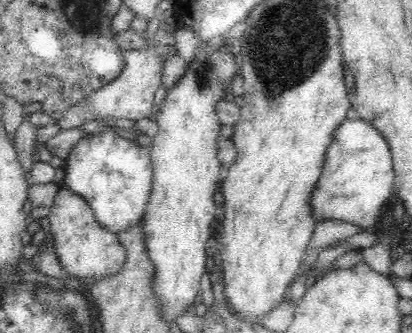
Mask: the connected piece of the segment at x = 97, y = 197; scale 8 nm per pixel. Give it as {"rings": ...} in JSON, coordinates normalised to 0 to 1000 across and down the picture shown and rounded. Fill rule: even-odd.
{"rings":[[[267,390],[209,402],[163,468],[153,508],[158,532],[148,556],[201,592],[221,619],[231,661],[265,697],[289,706],[345,664],[371,538],[362,438],[291,411]]]}

